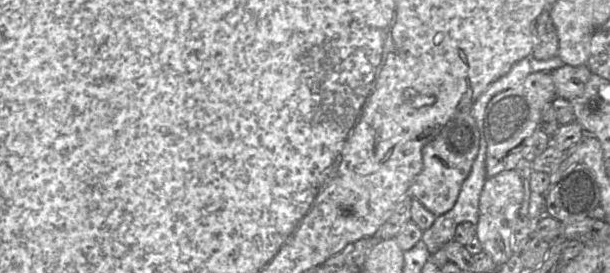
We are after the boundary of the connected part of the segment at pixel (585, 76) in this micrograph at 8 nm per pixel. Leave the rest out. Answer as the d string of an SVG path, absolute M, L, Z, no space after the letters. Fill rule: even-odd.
M587 65L562 67L551 72L556 96L565 100L572 100L584 92L592 72Z

